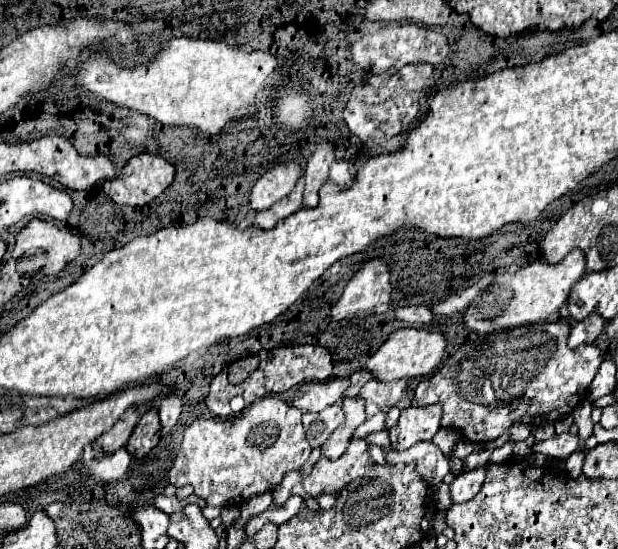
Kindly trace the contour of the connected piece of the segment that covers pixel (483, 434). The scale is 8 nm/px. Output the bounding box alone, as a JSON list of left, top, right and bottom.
[414,322,602,444]

